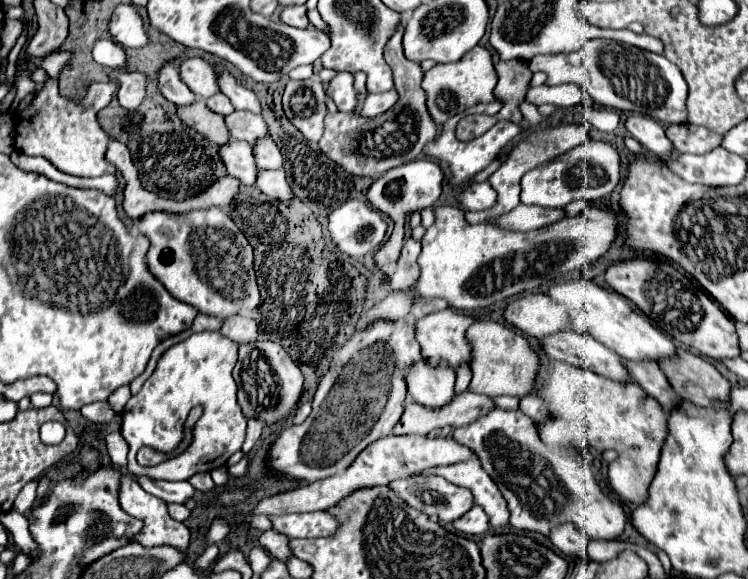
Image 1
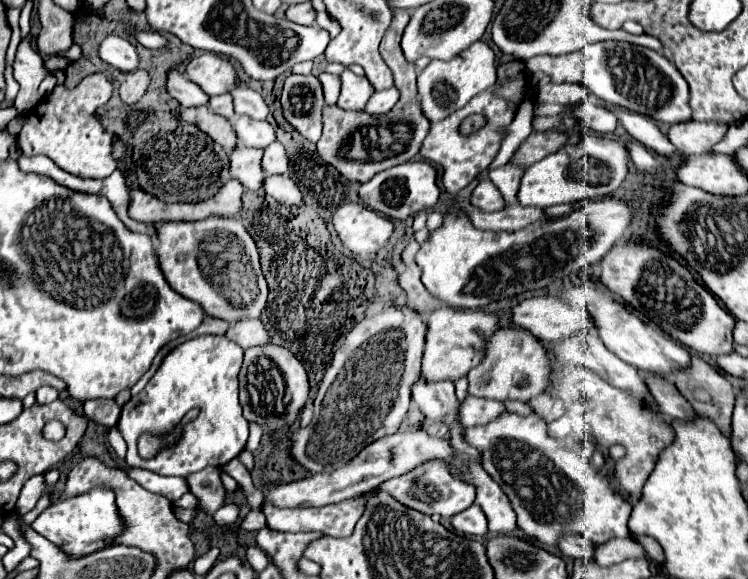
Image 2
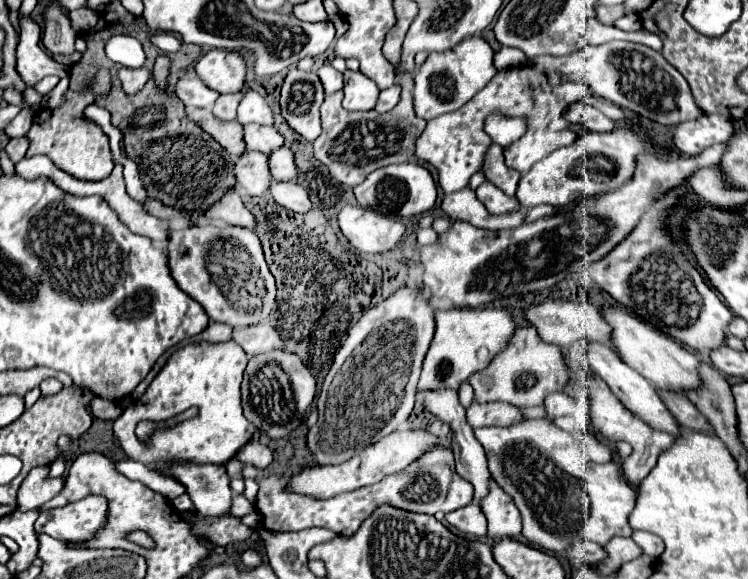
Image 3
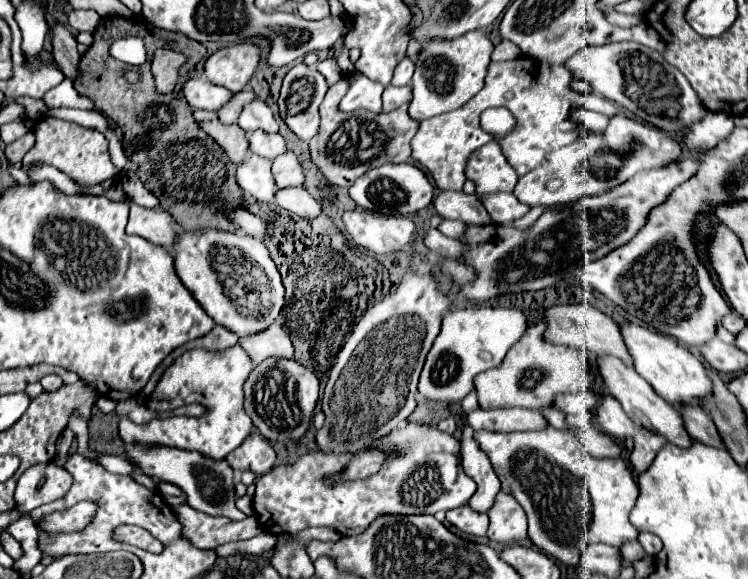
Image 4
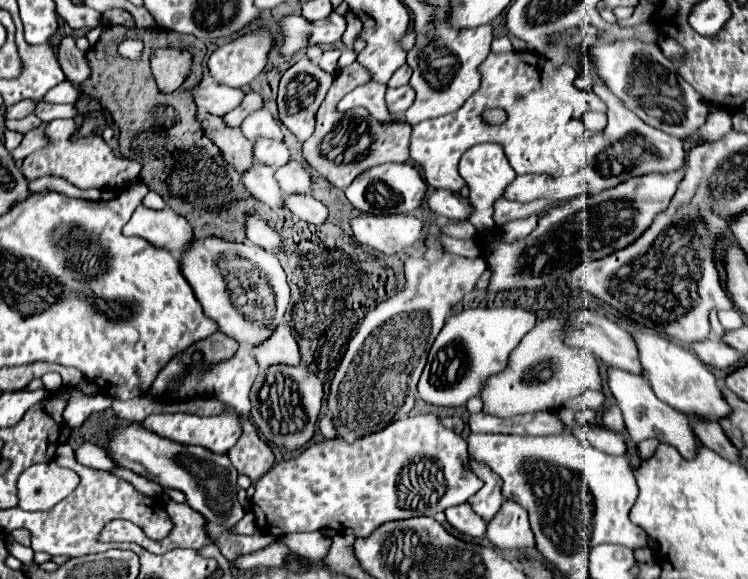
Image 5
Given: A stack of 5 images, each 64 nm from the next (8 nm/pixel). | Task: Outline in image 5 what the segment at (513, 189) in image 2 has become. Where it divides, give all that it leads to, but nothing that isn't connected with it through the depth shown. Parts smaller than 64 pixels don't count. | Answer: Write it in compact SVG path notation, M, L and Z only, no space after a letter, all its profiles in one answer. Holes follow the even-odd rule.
M476 144L468 148L460 158L460 176L466 180L470 188L468 202L472 206L472 214L468 216L468 222L474 224L478 232L486 232L486 230L480 230L480 226L494 228L494 220L492 220L494 202L500 198L500 192L504 192L506 184L510 184L516 178L516 172L512 172L500 144Z

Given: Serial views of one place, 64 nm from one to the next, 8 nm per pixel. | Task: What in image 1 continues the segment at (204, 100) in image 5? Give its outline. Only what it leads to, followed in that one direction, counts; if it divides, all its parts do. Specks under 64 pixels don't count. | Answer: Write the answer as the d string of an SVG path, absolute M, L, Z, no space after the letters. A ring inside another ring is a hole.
M166 64L166 66L160 70L158 82L160 82L162 94L164 94L170 102L174 102L174 104L178 104L178 106L186 106L186 104L192 104L192 102L198 100L198 96L182 82L178 68L172 66L172 64Z

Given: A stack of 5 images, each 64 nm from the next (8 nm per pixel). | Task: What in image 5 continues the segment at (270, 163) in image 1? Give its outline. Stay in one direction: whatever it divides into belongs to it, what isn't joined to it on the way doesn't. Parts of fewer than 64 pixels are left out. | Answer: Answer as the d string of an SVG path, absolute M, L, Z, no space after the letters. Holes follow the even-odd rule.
M296 160L276 170L276 180L286 194L312 194L312 176Z

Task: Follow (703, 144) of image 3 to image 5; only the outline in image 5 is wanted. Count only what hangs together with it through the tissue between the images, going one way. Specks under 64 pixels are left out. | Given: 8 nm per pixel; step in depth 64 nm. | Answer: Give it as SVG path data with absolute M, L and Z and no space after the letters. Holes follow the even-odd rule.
M720 110L720 112L708 116L706 124L700 128L700 138L704 142L712 142L712 140L718 140L720 136L728 134L728 130L732 130L730 114L726 110Z

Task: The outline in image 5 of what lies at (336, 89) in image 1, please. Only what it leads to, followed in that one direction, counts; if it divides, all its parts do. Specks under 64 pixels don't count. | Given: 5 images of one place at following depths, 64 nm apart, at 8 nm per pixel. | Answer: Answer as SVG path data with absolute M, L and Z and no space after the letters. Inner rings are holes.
M368 82L362 84L358 88L354 88L352 92L348 92L340 102L338 102L338 110L346 112L350 108L356 106L364 106L378 122L386 122L386 124L394 124L396 116L388 112L386 102L384 102L384 84L376 84L376 82Z

